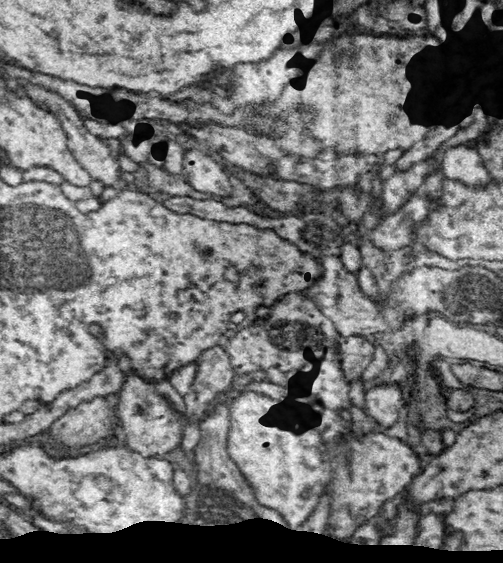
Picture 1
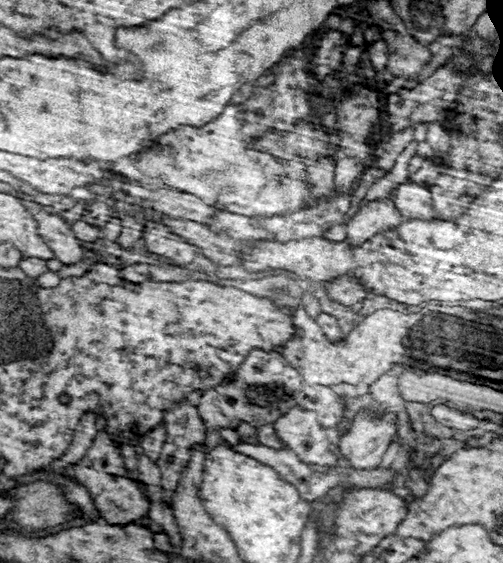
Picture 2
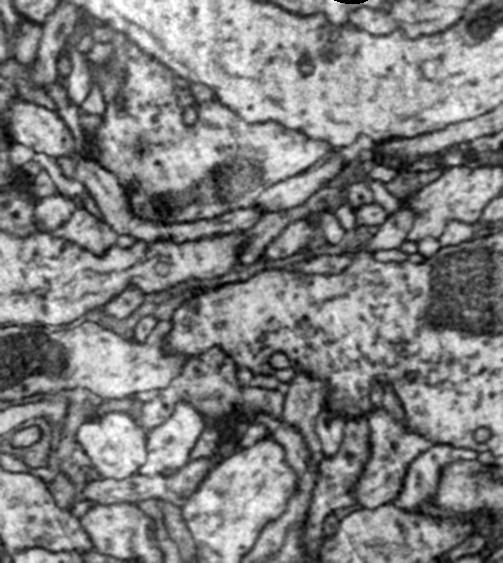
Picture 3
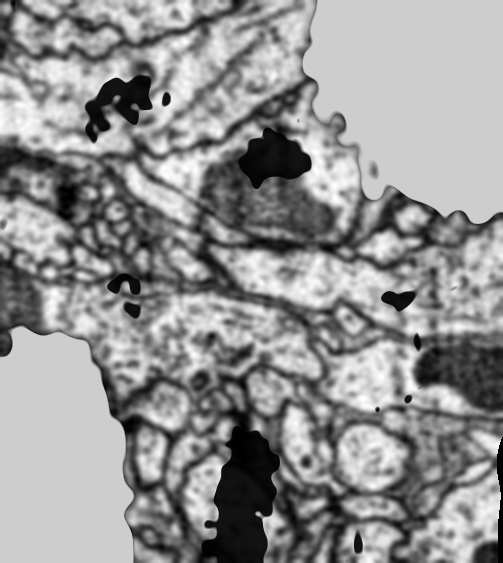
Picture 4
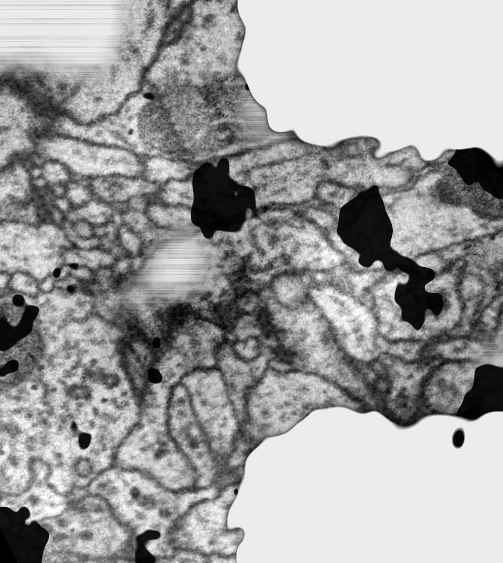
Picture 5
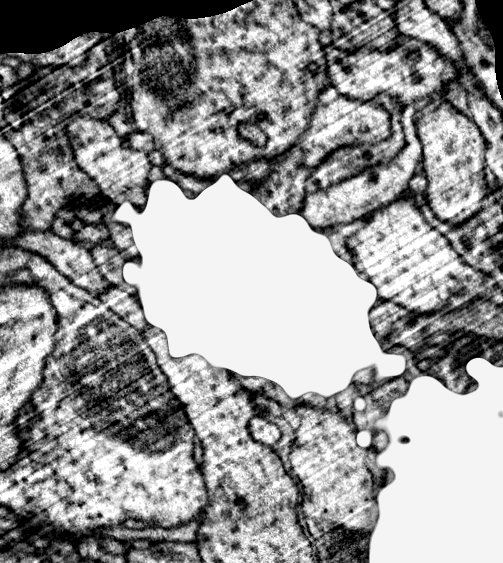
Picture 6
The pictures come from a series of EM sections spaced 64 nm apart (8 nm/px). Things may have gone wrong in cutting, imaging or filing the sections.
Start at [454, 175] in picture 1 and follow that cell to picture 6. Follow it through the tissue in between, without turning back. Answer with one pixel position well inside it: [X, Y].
[114, 444]

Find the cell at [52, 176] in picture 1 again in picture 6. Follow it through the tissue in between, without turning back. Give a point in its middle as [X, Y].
[138, 139]

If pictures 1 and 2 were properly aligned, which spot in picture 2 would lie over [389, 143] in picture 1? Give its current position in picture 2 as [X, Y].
[343, 193]

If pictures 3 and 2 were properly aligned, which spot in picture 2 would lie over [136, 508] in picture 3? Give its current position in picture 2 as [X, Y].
[354, 498]

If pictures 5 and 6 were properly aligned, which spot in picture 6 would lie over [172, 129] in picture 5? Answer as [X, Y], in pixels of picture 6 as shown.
[109, 348]

